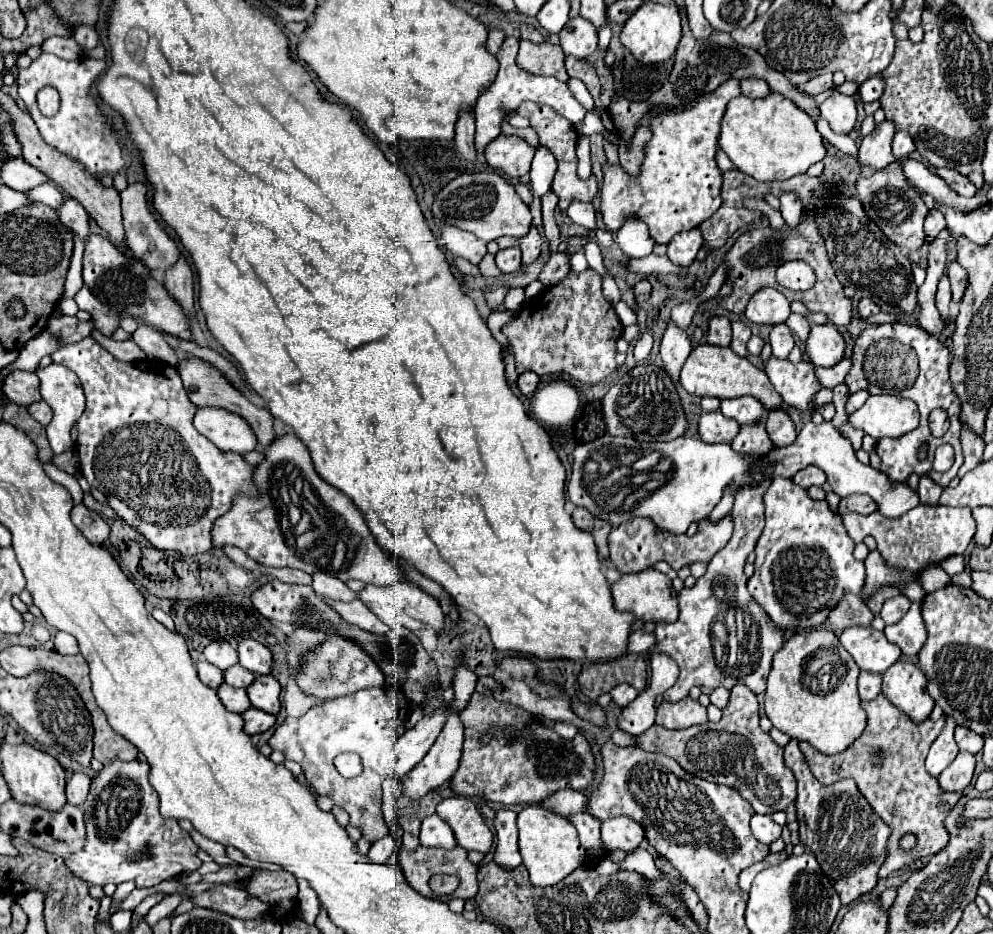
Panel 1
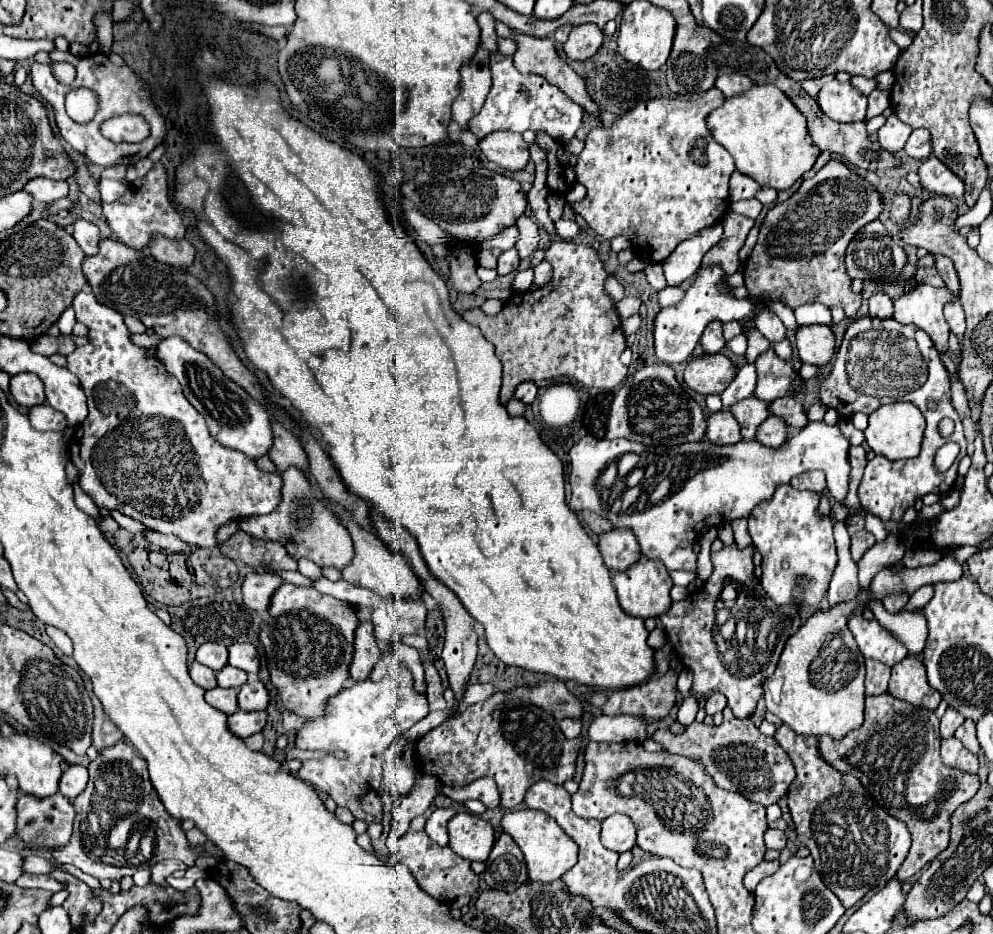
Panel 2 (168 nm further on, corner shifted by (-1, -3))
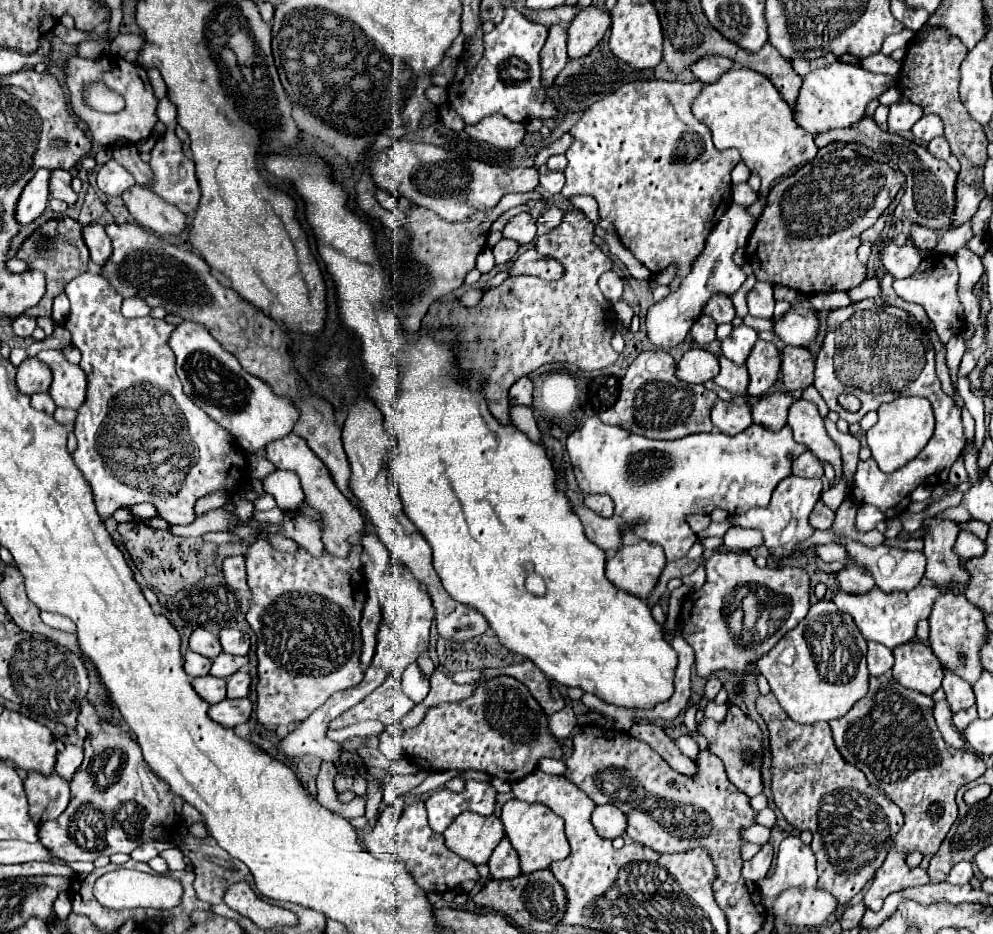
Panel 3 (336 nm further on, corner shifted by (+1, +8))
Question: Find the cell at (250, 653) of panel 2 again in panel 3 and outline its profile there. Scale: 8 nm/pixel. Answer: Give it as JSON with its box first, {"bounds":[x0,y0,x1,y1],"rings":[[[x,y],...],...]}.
{"bounds":[218,629,250,655],"rings":[[[224,629],[218,635],[222,651],[230,655],[246,655],[250,649],[250,639],[246,633],[236,631],[236,629]]]}

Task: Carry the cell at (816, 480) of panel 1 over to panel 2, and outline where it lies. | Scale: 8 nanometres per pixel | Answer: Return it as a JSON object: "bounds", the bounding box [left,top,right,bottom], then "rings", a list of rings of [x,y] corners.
{"bounds":[790,470,826,494],"rings":[[[812,470],[812,472],[806,472],[802,476],[796,476],[790,480],[790,484],[796,488],[796,490],[814,490],[818,494],[822,494],[826,490],[826,478],[822,472],[818,470]]]}

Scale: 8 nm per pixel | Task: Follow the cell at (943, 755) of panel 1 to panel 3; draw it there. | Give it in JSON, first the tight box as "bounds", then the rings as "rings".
{"bounds":[942,669,975,713],"rings":[[[952,669],[944,671],[944,681],[942,681],[942,689],[946,693],[946,701],[950,703],[950,709],[956,713],[960,709],[968,709],[975,705],[975,695],[972,691],[972,685],[968,685],[968,681],[964,681],[962,677],[956,677],[956,673],[952,673]]]}

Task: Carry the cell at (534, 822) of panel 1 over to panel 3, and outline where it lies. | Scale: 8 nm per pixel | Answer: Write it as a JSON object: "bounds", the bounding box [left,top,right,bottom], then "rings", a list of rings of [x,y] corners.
{"bounds":[502,799,570,875],"rings":[[[510,799],[504,807],[502,807],[502,823],[506,829],[506,837],[510,839],[512,847],[516,849],[518,857],[520,857],[520,871],[524,875],[534,873],[538,869],[548,867],[554,861],[566,859],[570,853],[570,843],[564,835],[564,821],[562,817],[554,815],[548,807],[540,805],[540,803],[524,803],[518,799]]]}

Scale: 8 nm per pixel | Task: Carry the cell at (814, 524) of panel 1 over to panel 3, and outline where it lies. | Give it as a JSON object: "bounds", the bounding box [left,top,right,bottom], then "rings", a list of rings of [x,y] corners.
{"bounds":[698,475,822,565],"rings":[[[790,475],[784,481],[778,483],[778,487],[772,493],[772,501],[768,507],[752,507],[748,513],[736,515],[736,517],[728,517],[722,523],[710,523],[704,531],[698,533],[700,539],[706,537],[724,537],[724,533],[730,527],[744,527],[744,529],[760,529],[764,533],[764,545],[772,551],[772,557],[768,559],[768,565],[778,565],[778,561],[782,557],[792,557],[796,543],[808,539],[814,529],[808,525],[808,505],[816,505],[816,501],[820,499],[820,491],[822,491],[822,481],[820,479],[804,479],[804,477],[796,477]]]}

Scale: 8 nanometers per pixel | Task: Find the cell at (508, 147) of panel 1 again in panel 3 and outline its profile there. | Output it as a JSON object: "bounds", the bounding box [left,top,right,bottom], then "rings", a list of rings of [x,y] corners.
{"bounds":[464,113,526,149],"rings":[[[496,113],[492,117],[486,117],[484,121],[478,121],[476,125],[466,125],[464,131],[470,137],[486,141],[500,149],[514,149],[526,133],[524,123],[508,121],[506,117],[496,117]]]}

